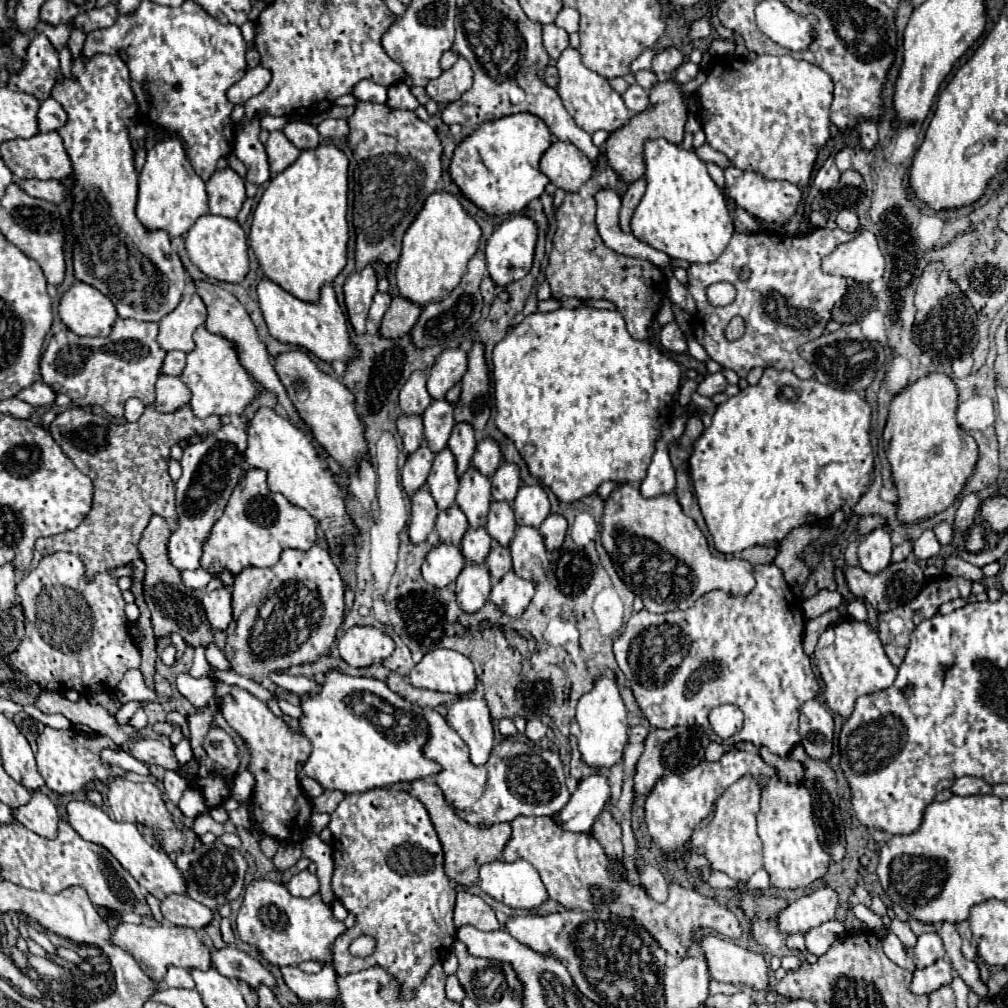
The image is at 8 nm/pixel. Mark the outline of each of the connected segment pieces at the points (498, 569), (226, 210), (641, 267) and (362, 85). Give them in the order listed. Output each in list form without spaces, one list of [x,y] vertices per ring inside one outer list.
[[[494,543],[492,545],[492,551],[486,559],[486,565],[490,569],[490,575],[492,575],[492,581],[498,581],[504,573],[508,573],[512,569],[512,561],[510,561],[510,549],[504,547],[504,545],[498,545]]]
[[[228,167],[224,171],[216,171],[206,183],[208,203],[212,215],[222,215],[228,219],[236,219],[242,203],[246,201],[244,181]]]
[[[604,153],[596,161],[596,175],[586,181],[586,185],[582,185],[578,193],[566,193],[564,203],[556,209],[558,229],[546,267],[548,283],[552,289],[552,297],[558,301],[566,301],[570,297],[612,301],[624,317],[628,333],[634,339],[646,339],[648,325],[666,299],[666,275],[650,261],[618,255],[610,247],[602,245],[602,237],[598,237],[598,229],[594,229],[594,189],[602,189],[602,185],[606,185],[606,189],[614,189],[614,193],[618,193],[620,197],[630,187],[608,165]]]
[[[360,81],[354,87],[354,97],[358,101],[372,101],[372,103],[384,103],[388,99],[386,87],[374,83],[374,81]]]

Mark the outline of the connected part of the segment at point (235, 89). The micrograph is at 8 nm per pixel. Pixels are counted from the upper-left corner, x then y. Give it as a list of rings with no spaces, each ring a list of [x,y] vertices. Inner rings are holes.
[[[262,65],[254,67],[254,69],[248,69],[246,75],[228,89],[228,99],[234,105],[246,103],[248,99],[260,95],[266,89],[266,85],[270,83],[270,77],[272,77],[270,71],[266,67],[262,67]]]

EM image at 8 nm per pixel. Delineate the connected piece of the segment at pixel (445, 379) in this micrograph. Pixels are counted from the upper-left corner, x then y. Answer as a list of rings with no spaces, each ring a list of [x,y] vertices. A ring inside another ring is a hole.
[[[460,347],[444,349],[436,357],[428,377],[428,393],[432,395],[432,399],[442,399],[452,385],[462,381],[466,369],[468,369],[468,353],[464,349]]]

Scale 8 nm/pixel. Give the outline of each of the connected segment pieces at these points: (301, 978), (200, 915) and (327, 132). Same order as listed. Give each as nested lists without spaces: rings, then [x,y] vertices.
[[[296,965],[282,967],[282,977],[286,985],[302,999],[302,1001],[334,1001],[338,995],[336,973],[330,965],[324,965],[318,975],[308,975],[300,971]]]
[[[168,895],[162,901],[162,915],[172,925],[204,929],[214,919],[214,911],[188,895]]]
[[[324,119],[318,125],[318,131],[322,139],[338,139],[338,137],[348,135],[348,123],[346,119]]]

